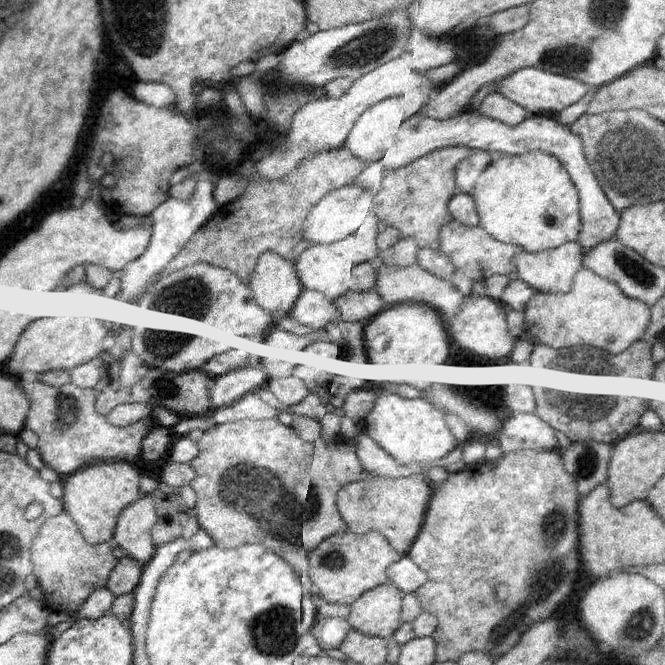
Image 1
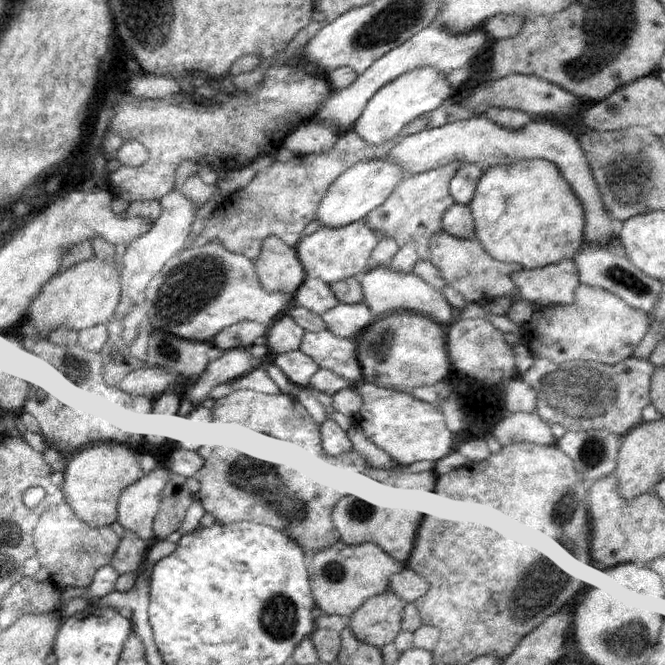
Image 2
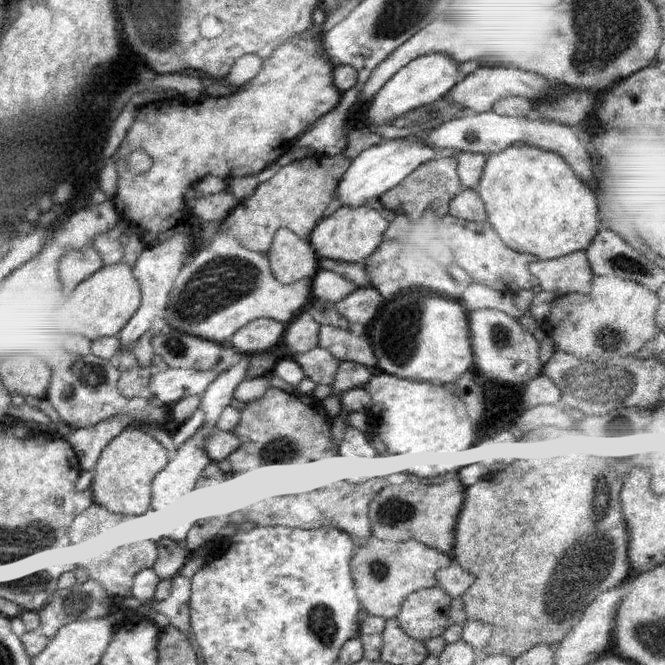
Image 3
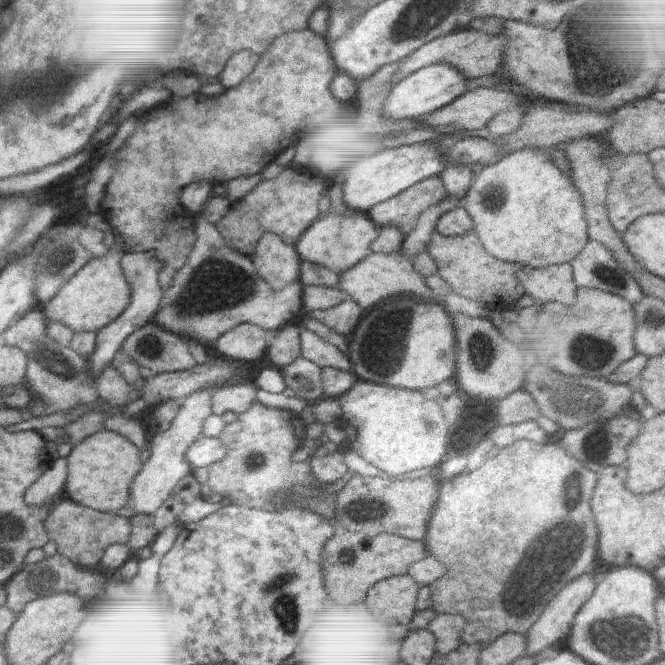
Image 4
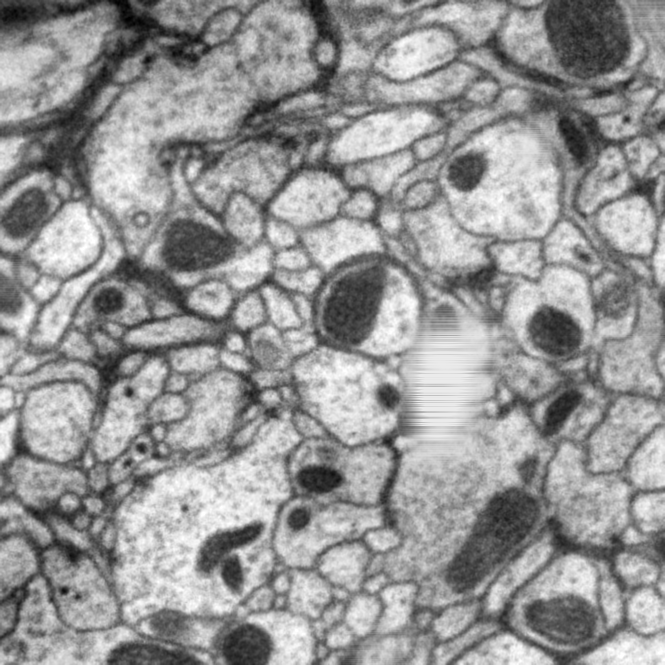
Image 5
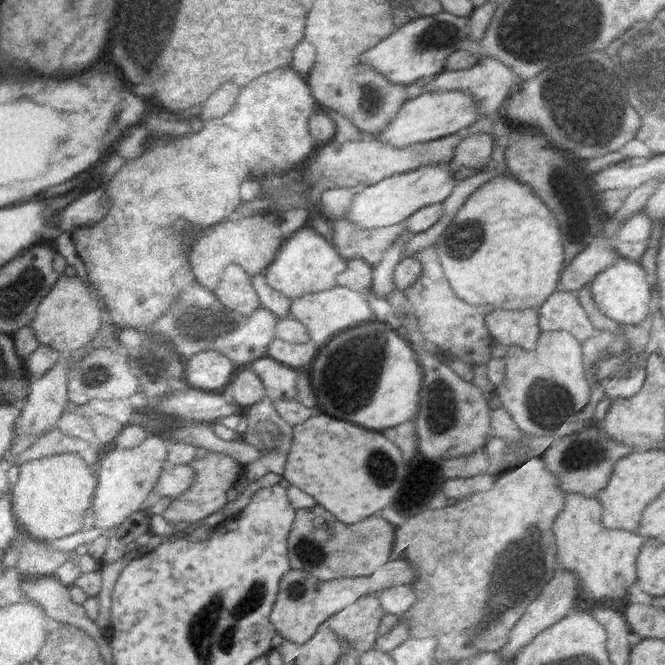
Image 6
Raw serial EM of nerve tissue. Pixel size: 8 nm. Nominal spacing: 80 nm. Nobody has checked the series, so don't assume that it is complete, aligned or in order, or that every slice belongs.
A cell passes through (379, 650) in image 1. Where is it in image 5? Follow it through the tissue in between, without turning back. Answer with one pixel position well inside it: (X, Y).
(310, 594)

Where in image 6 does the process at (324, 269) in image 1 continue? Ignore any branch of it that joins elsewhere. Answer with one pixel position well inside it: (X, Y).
(308, 263)

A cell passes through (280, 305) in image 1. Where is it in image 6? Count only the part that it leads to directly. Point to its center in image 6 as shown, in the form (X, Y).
(235, 290)

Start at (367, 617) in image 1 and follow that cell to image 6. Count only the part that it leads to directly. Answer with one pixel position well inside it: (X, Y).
(358, 622)

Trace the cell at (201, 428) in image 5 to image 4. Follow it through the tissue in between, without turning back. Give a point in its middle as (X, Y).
(257, 473)

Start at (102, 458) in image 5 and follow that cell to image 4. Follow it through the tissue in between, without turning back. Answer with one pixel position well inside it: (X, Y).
(168, 465)

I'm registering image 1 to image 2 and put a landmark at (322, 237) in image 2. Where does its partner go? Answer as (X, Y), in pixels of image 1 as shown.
(319, 245)

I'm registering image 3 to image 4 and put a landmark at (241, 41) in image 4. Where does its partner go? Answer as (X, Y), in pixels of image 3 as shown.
(245, 41)

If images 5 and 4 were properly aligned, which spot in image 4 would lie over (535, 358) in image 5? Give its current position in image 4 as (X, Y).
(574, 378)

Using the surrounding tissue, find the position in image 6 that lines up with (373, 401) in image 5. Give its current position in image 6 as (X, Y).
(368, 476)

